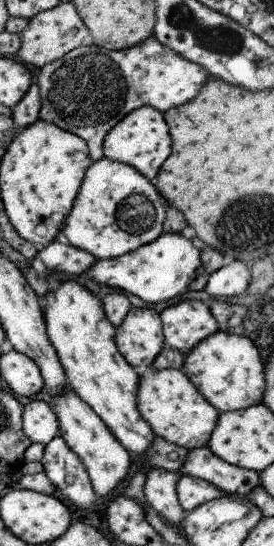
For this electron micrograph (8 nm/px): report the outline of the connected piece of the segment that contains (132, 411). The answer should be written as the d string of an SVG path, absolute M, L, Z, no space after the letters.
M55 278L60 282L56 291L48 291L42 298L47 335L63 366L67 387L71 388L106 423L111 433L126 447L129 453L144 458L153 438L153 430L140 414L136 404L139 370L131 367L115 345L115 326L105 315L102 300L75 280Z

